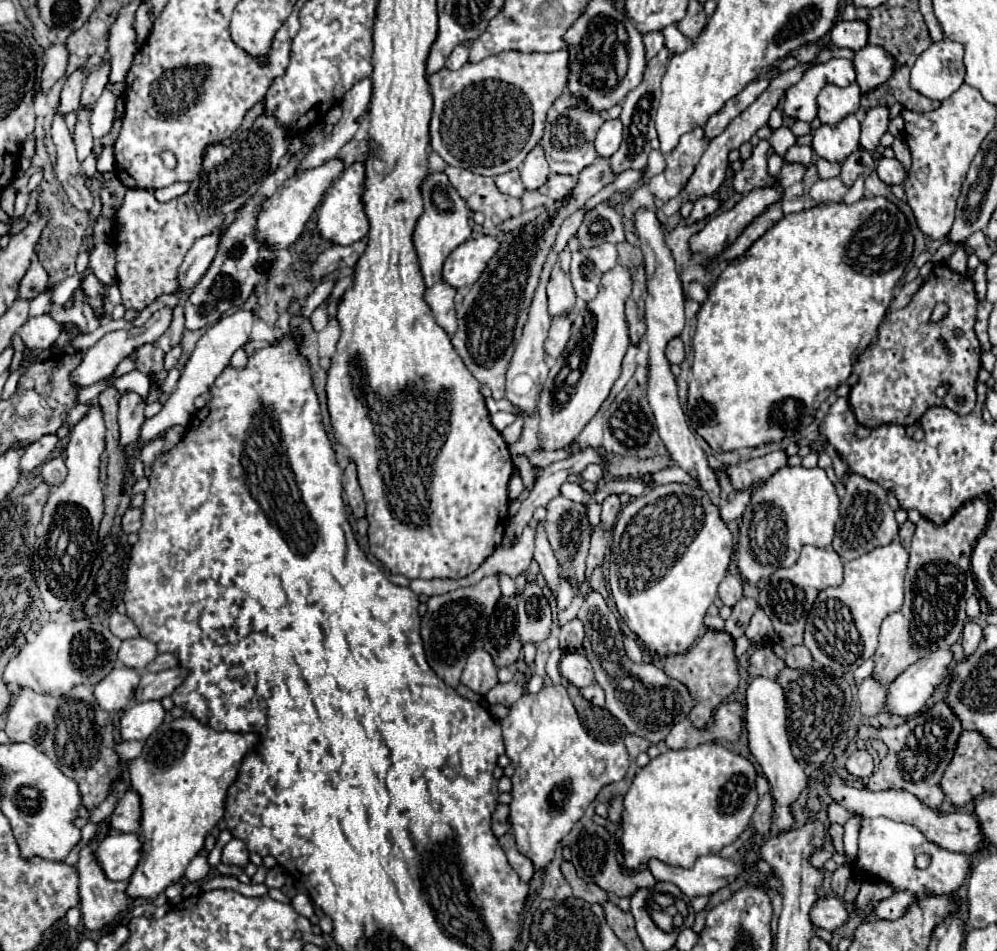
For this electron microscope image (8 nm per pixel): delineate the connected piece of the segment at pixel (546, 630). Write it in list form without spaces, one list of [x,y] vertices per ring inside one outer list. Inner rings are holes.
[[[528,583],[518,603],[518,637],[520,643],[542,643],[550,637],[552,617],[548,599],[536,583]]]

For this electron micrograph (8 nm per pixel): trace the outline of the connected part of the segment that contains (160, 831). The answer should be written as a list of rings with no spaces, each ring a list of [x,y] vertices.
[[[192,717],[170,721],[170,725],[164,723],[146,739],[140,757],[132,759],[128,765],[130,789],[138,793],[142,805],[138,831],[142,839],[142,857],[126,887],[126,895],[130,899],[156,899],[166,891],[168,885],[176,883],[184,875],[192,857],[196,857],[198,851],[204,847],[206,835],[222,819],[226,789],[234,783],[242,757],[250,753],[258,741],[260,737],[256,733],[218,733]]]

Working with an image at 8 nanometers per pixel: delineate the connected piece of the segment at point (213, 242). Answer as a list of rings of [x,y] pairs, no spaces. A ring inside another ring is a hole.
[[[222,227],[206,237],[200,237],[192,245],[192,249],[188,251],[188,255],[180,267],[180,287],[182,289],[194,287],[202,279],[202,275],[206,273],[206,269],[210,267],[210,263],[214,261],[216,253],[218,253],[220,237],[222,237]]]

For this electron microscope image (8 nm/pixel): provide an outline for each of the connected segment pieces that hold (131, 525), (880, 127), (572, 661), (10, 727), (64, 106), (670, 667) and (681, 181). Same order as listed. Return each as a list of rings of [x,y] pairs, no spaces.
[[[128,509],[122,517],[124,533],[138,533],[140,525],[142,525],[142,511],[140,509]]]
[[[872,107],[866,111],[862,125],[862,135],[860,135],[860,145],[866,151],[874,151],[880,143],[880,137],[888,129],[888,109],[886,107]]]
[[[564,653],[560,659],[560,675],[576,687],[586,687],[594,683],[592,665],[584,653]]]
[[[76,685],[70,693],[52,697],[22,689],[12,699],[6,719],[6,735],[12,741],[26,741],[46,753],[66,777],[78,783],[82,803],[88,809],[98,807],[110,795],[112,783],[120,779],[120,761],[114,753],[112,717],[100,709],[92,691],[92,685]]]
[[[86,67],[76,69],[64,83],[62,95],[60,95],[60,113],[66,115],[70,111],[78,111],[78,101],[80,101],[80,91],[86,79]]]
[[[706,631],[704,637],[700,637],[686,653],[666,657],[664,671],[666,671],[670,677],[674,677],[676,681],[680,681],[680,683],[684,683],[684,685],[688,687],[690,695],[692,695],[694,701],[696,701],[696,707],[690,711],[688,717],[690,717],[690,721],[692,721],[692,725],[694,725],[696,729],[706,729],[708,721],[712,719],[712,711],[714,711],[730,693],[734,693],[736,687],[738,687],[738,663],[736,663],[736,657],[734,657],[734,639],[732,639],[728,633],[724,633],[724,631]]]
[[[696,127],[694,131],[682,135],[680,145],[670,155],[666,155],[666,169],[650,179],[648,183],[650,193],[662,199],[664,203],[676,197],[688,183],[706,147],[708,147],[708,139],[702,127]]]

